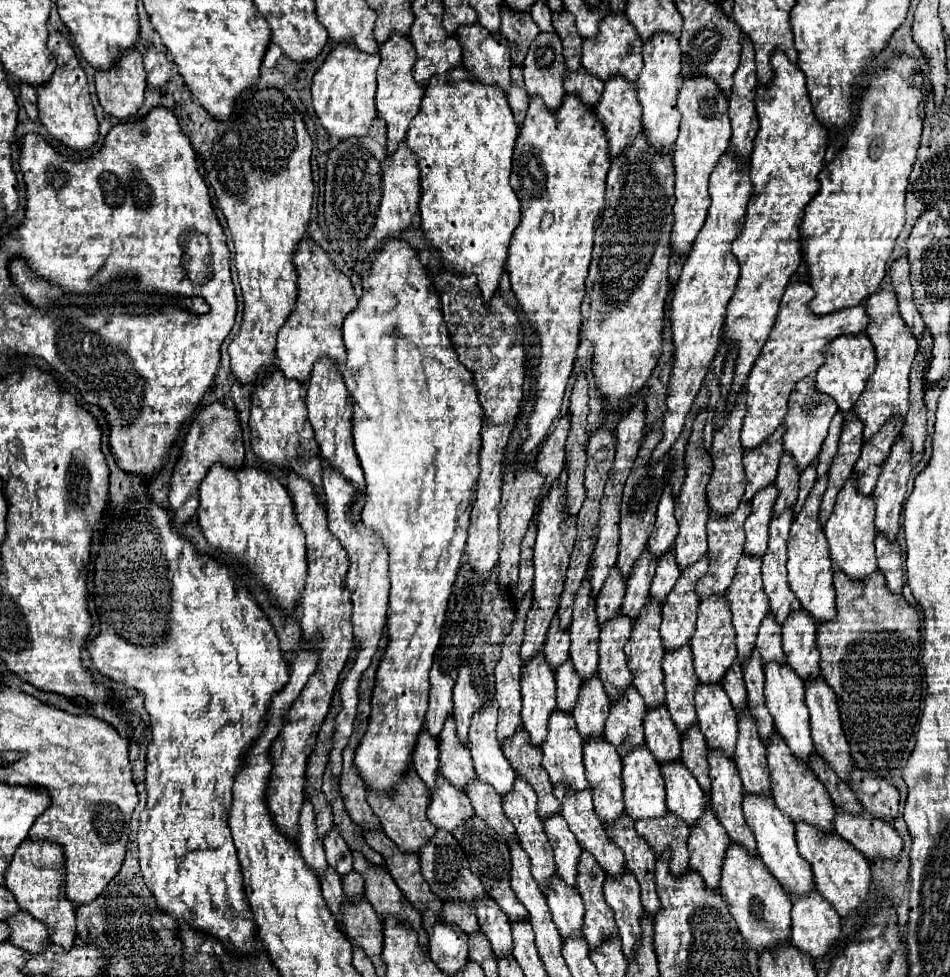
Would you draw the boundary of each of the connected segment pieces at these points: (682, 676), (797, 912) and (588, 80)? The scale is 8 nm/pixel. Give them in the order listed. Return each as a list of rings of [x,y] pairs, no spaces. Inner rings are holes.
[[[683,646],[675,652],[667,652],[663,656],[663,674],[665,674],[665,690],[667,690],[665,706],[677,730],[683,734],[697,722],[693,696],[699,680],[693,672],[691,648]]]
[[[813,892],[811,896],[791,896],[791,944],[811,960],[823,958],[841,934],[841,918],[833,906]]]
[[[583,68],[577,72],[565,72],[565,92],[567,94],[575,94],[581,98],[581,102],[587,108],[595,108],[595,104],[601,98],[603,92],[603,82],[595,76],[591,76],[589,72],[585,72]]]

